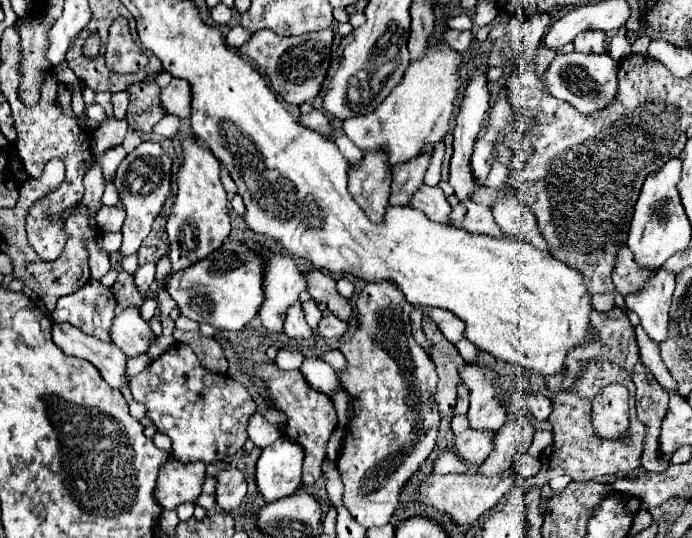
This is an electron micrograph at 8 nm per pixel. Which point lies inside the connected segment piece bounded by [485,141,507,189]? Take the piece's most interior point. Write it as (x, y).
(498, 176)

